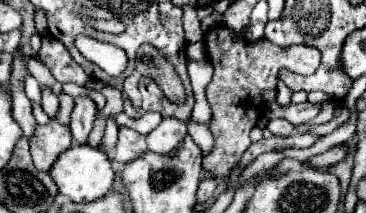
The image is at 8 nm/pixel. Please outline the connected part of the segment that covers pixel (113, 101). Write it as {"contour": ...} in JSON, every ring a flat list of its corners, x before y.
{"contour":[[90,78,89,81,85,85,87,88,91,88,95,91,99,91,106,98,106,105,103,111,99,111,99,115,103,115,103,117,109,117,111,113,121,113,123,111,123,97,121,97,121,93,117,91,117,89,113,89,111,85,107,85,107,83,103,83,103,81,97,81,97,79]]}

